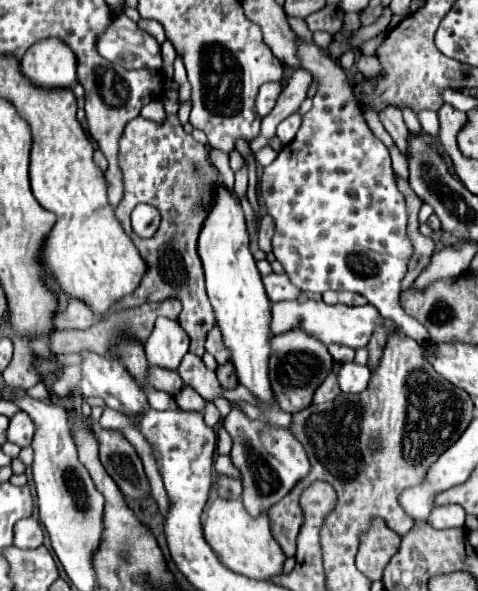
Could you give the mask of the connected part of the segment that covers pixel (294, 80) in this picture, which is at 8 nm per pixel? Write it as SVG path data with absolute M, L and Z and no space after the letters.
M295 70L293 72L293 76L289 78L287 86L279 94L275 108L261 120L261 132L259 132L259 136L249 142L253 154L257 154L261 148L269 146L269 142L275 138L277 124L283 122L293 112L297 112L299 104L305 100L309 84L311 84L311 74L307 70Z

